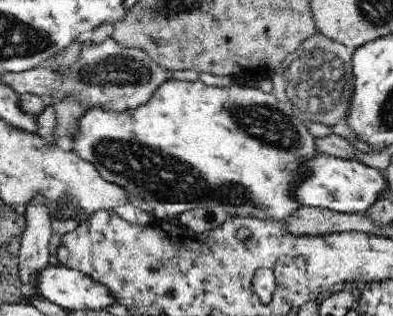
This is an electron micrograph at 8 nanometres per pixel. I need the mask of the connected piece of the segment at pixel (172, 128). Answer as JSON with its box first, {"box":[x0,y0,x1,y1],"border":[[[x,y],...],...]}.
{"box":[72,80,322,220],"border":[[[173,80],[162,88],[156,88],[151,98],[133,110],[116,111],[110,108],[92,107],[84,112],[78,120],[78,127],[72,139],[72,151],[78,153],[86,161],[93,162],[96,169],[106,181],[116,182],[130,194],[136,195],[155,209],[154,216],[159,220],[178,217],[183,211],[200,209],[203,207],[222,206],[230,216],[256,217],[259,220],[284,220],[292,216],[298,208],[302,207],[296,198],[296,187],[308,179],[308,161],[320,157],[322,152],[316,150],[316,137],[306,128],[305,121],[294,113],[289,103],[280,101],[272,92],[266,93],[260,88],[243,86],[212,87],[204,85],[202,81]]]}

